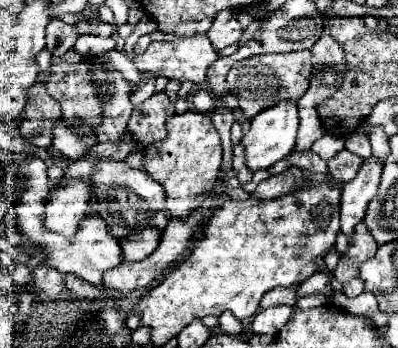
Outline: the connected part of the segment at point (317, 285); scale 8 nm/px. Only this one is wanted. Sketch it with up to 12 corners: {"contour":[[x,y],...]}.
{"contour":[[313,274],[299,288],[299,296],[317,292],[331,298],[331,274]]}

